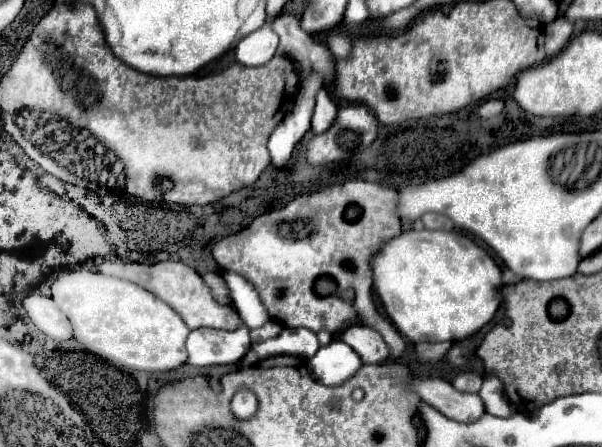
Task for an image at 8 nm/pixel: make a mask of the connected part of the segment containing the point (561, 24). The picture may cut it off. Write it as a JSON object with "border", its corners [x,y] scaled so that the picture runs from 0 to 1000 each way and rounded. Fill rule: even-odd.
{"border":[[[925,38],[905,74],[905,114],[912,128],[922,128],[949,87],[952,74],[952,51],[942,47],[939,38]]]}

